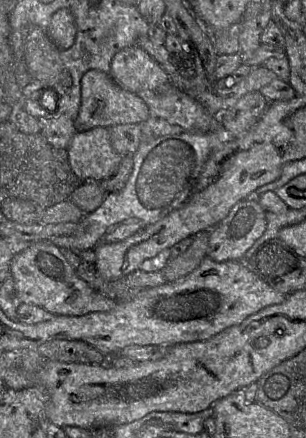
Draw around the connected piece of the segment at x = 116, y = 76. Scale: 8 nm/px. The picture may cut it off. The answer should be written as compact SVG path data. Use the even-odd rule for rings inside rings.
M139 46L117 52L109 75L119 87L134 94L147 89L164 89L171 83L161 66Z

